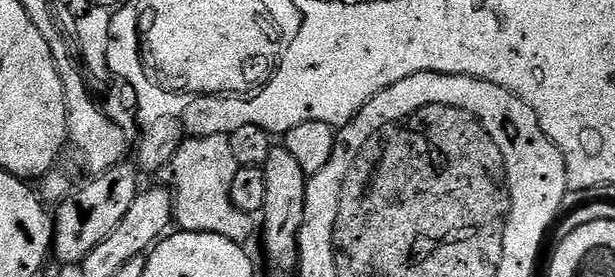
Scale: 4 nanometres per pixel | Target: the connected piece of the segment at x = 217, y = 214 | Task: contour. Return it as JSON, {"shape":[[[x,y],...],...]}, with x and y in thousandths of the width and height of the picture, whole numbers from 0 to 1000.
{"shape":[[[315,491],[301,502],[289,556],[283,556],[276,596],[280,621],[280,787],[285,819],[294,838],[327,838],[328,845],[354,845],[361,859],[374,859],[374,874],[397,888],[410,848],[418,848],[420,809],[408,776],[387,744],[374,715],[374,671],[380,661],[380,628],[392,606],[371,491]]]}

